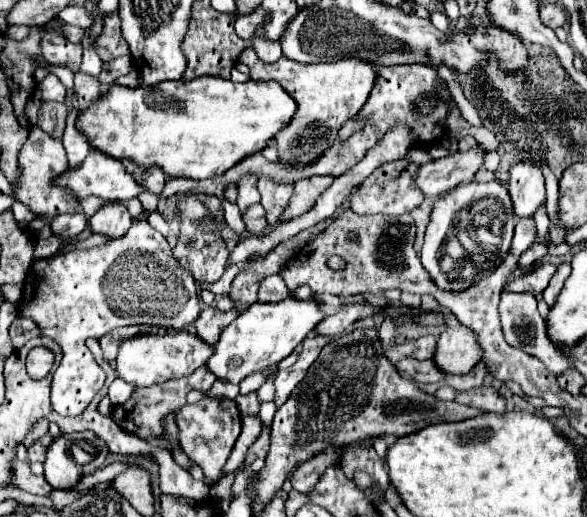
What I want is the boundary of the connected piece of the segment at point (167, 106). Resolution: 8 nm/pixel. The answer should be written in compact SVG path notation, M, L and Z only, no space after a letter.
M203 75L203 77L197 77L197 79L193 79L193 81L161 81L161 83L151 85L151 87L141 85L141 87L129 89L129 87L113 85L99 101L95 101L95 103L89 107L87 113L83 113L83 115L77 117L77 123L75 123L75 125L77 125L79 131L85 133L85 137L89 139L89 143L91 143L93 149L99 149L99 151L103 151L103 153L107 153L107 155L111 155L111 157L115 157L115 159L131 159L131 161L137 161L139 165L145 165L145 167L149 167L149 165L161 165L167 175L201 181L201 179L209 179L209 177L223 175L225 171L229 171L231 167L235 167L237 163L241 163L243 159L247 159L247 157L251 157L251 155L255 155L255 153L261 153L261 151L267 147L267 143L269 143L283 127L289 125L289 121L293 119L295 111L297 111L295 99L293 99L289 93L285 93L285 89L283 89L277 81L233 83L233 81L227 81L227 79Z

